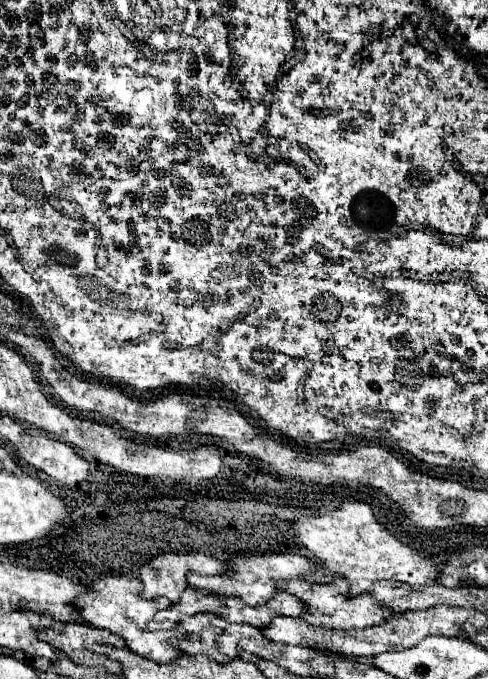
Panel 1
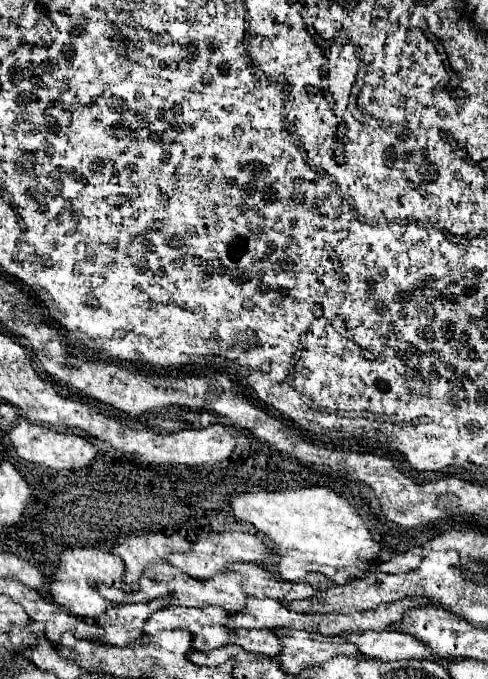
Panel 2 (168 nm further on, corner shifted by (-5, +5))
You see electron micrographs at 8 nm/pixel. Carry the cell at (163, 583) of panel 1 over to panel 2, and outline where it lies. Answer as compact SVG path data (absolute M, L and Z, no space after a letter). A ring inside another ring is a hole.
M136 534L128 536L116 546L116 554L126 564L124 580L128 584L138 584L146 566L166 562L168 554L190 550L192 542L178 534Z

